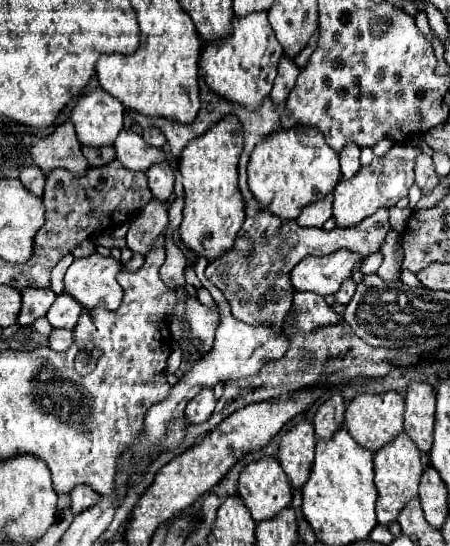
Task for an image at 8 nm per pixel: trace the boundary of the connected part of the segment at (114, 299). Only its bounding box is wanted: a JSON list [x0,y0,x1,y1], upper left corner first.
[64,252,124,310]

